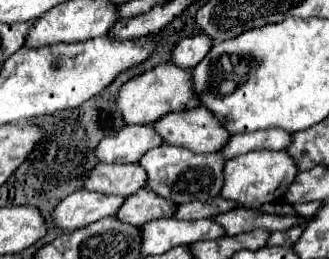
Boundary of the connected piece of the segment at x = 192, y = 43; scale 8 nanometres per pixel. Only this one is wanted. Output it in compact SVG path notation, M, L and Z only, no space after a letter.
M196 34L190 38L182 38L174 44L172 52L170 52L170 60L174 66L180 68L192 68L196 66L210 50L212 40L206 34Z

